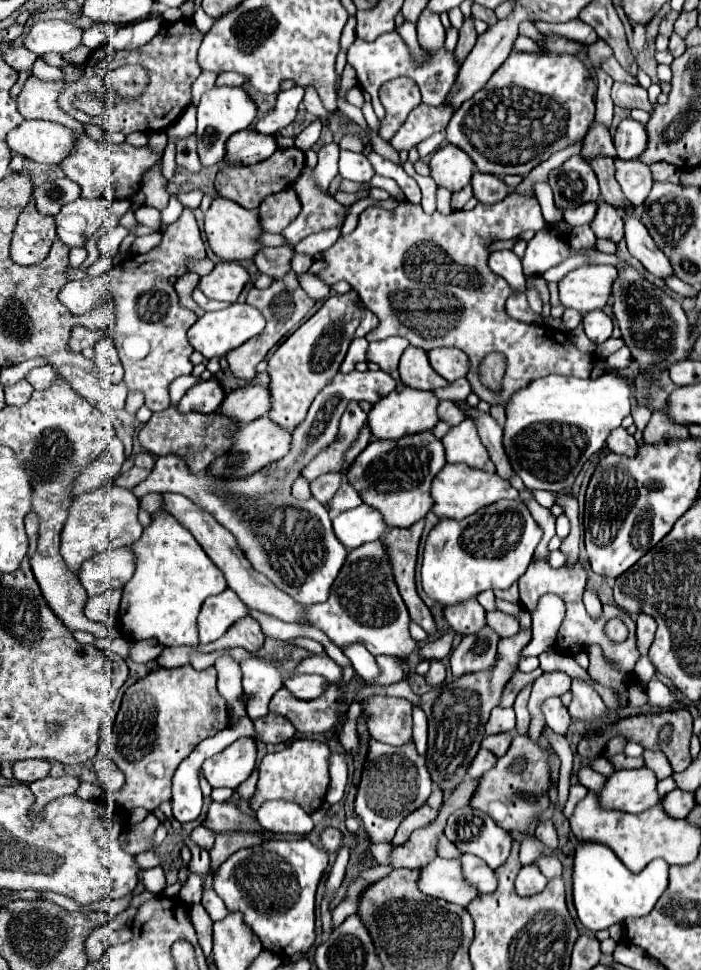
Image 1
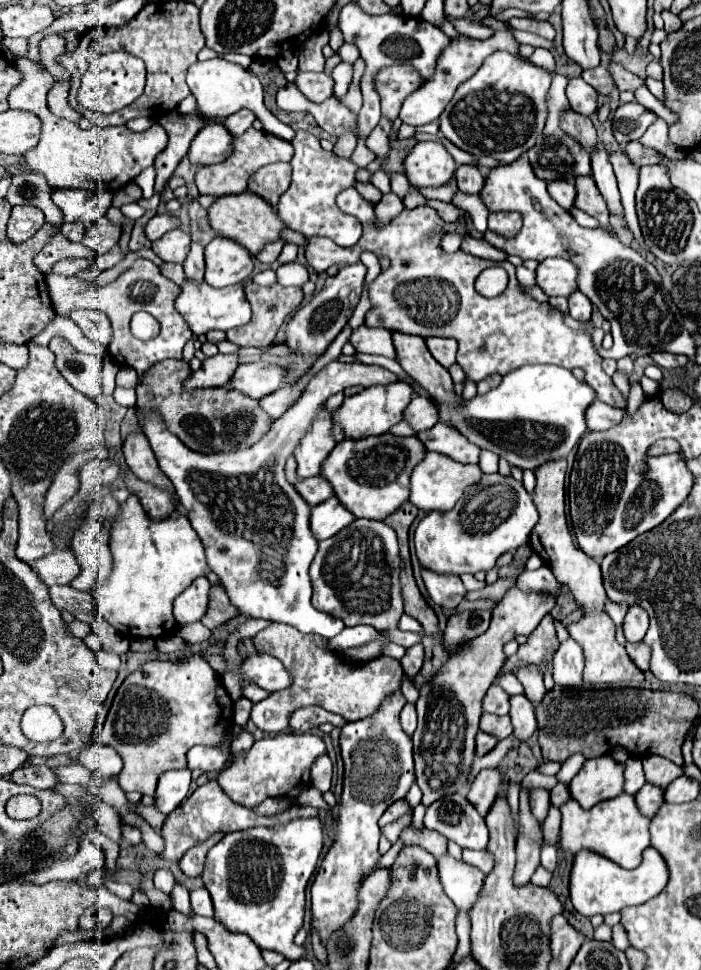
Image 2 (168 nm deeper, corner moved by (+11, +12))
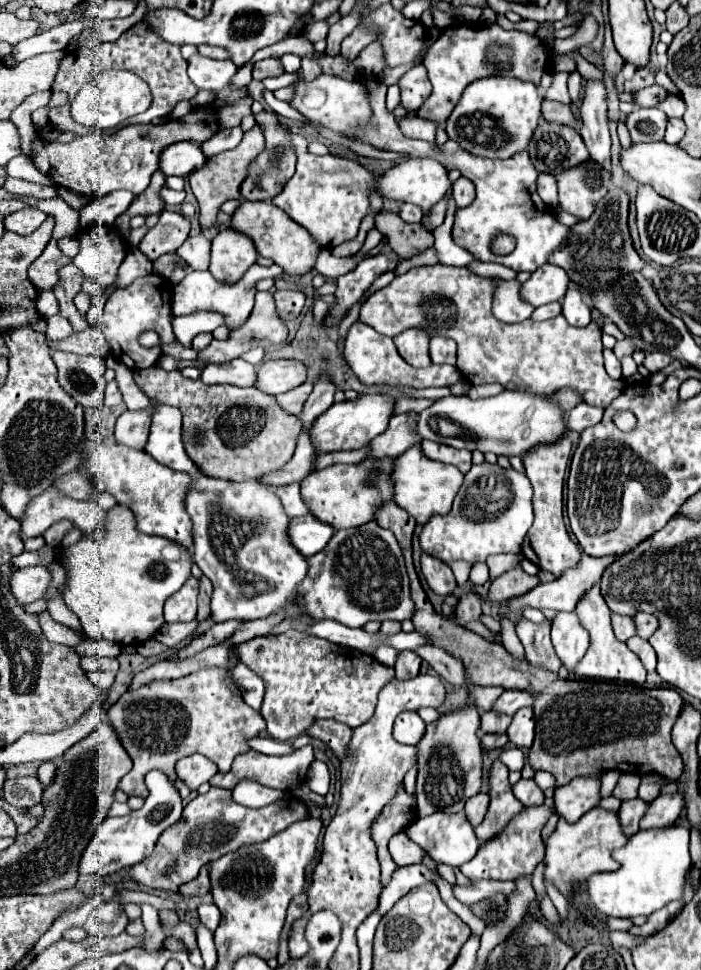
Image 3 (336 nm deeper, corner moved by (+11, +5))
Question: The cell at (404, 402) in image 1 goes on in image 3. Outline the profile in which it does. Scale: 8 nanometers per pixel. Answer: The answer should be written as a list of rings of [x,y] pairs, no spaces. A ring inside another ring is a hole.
[[[361,395],[353,401],[333,403],[329,411],[319,415],[315,423],[311,423],[311,443],[315,443],[317,453],[333,453],[333,451],[353,451],[363,449],[369,441],[381,435],[391,419],[393,399],[387,395]]]

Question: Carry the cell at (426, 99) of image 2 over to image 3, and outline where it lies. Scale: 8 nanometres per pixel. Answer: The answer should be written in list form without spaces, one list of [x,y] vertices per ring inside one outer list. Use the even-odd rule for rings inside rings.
[[[463,23],[451,25],[441,33],[441,37],[429,47],[423,65],[429,71],[433,93],[421,105],[419,117],[445,123],[445,119],[451,115],[455,103],[459,101],[461,93],[469,83],[491,75],[503,75],[539,85],[541,77],[551,69],[551,55],[545,43],[541,43],[541,39],[531,33],[523,33],[517,29],[507,31],[497,23],[491,25]]]

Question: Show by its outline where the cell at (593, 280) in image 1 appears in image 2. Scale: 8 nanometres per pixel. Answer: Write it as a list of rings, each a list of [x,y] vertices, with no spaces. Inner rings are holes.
[[[547,258],[537,268],[537,284],[547,296],[571,296],[577,286],[577,270],[571,260]]]

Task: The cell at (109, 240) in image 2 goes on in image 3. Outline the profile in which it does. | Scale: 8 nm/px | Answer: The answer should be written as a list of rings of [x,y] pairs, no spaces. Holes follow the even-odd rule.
[[[93,227],[91,231],[79,235],[79,243],[81,251],[73,263],[85,277],[97,283],[101,291],[105,291],[109,285],[113,285],[117,269],[127,255],[125,239],[105,227]]]

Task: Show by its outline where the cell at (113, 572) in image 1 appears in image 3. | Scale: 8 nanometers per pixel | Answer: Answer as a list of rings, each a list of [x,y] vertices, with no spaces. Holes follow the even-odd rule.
[[[27,567],[19,569],[11,575],[11,593],[15,595],[19,605],[33,603],[43,597],[51,583],[51,573],[47,567]]]

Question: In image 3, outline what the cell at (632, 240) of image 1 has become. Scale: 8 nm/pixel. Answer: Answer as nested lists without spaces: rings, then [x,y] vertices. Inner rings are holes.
[[[587,79],[585,97],[581,105],[581,119],[583,119],[583,127],[579,129],[579,133],[589,149],[589,155],[593,161],[603,165],[609,159],[609,149],[611,149],[605,81]]]

